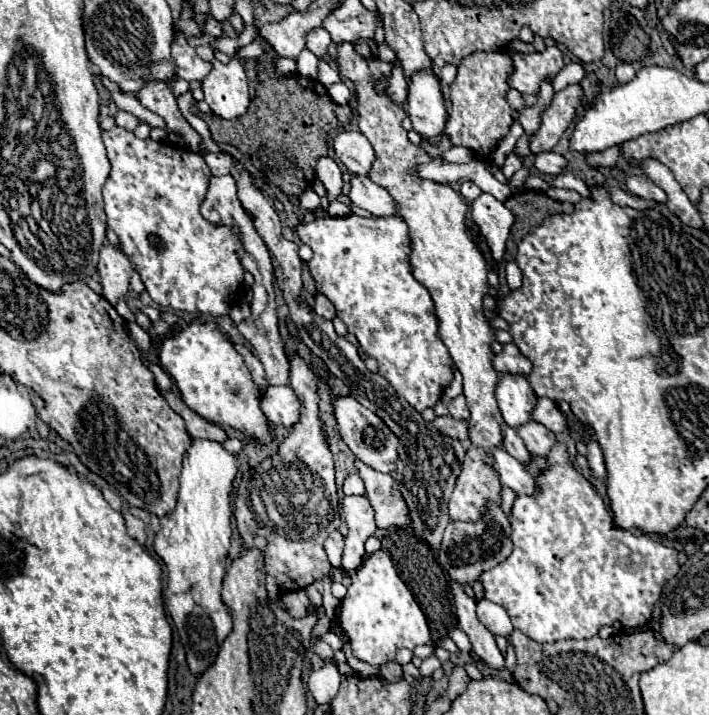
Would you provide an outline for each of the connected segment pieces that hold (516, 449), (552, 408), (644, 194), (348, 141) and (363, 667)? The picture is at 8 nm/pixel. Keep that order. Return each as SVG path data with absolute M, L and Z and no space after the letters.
M503 424L503 430L505 430L503 448L505 448L505 450L507 450L507 452L513 456L513 458L517 458L521 464L529 464L531 454L529 454L529 450L525 450L525 444L521 442L521 438L519 438L517 430L509 428L507 424Z
M539 398L537 406L533 410L533 420L547 426L551 432L567 430L567 424L565 424L561 410L557 408L555 400L549 400L549 398Z
M629 176L627 178L627 190L639 198L645 198L645 200L655 200L661 204L667 202L667 194L645 176Z
M339 132L335 136L335 154L337 158L347 166L351 174L367 176L371 170L371 164L375 160L375 150L371 142L361 132Z
M331 626L331 632L339 634L339 636L343 638L343 642L345 642L343 652L345 652L345 656L347 656L347 664L351 666L351 670L353 670L353 674L355 674L355 676L359 676L359 678L371 678L371 676L379 676L379 668L369 666L369 664L365 664L365 662L357 662L357 658L353 658L351 650L349 650L349 640L347 640L347 638L341 634L341 628L339 628L339 626Z

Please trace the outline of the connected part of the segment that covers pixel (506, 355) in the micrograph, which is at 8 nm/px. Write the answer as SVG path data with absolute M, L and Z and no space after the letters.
M505 344L503 352L493 358L493 366L501 374L527 376L531 372L531 360L527 356L523 356L515 344Z

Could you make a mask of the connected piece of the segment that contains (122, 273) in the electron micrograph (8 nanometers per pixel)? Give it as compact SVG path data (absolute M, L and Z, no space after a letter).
M107 244L101 250L97 270L101 276L101 284L103 284L103 296L115 306L117 300L123 298L128 292L133 266L121 250L115 250L113 246Z

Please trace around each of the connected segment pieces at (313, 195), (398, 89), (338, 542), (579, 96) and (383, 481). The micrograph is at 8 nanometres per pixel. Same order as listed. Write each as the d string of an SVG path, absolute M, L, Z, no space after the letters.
M305 190L305 194L301 194L301 198L297 198L299 206L301 208L307 208L307 210L315 210L319 204L321 204L321 196L315 192L315 190Z
M397 64L391 72L391 80L389 80L389 98L399 104L399 106L405 106L407 102L407 80L403 76L403 70L401 70L401 64Z
M335 530L327 540L325 540L325 552L329 556L329 562L333 568L341 566L341 556L343 556L343 534Z
M569 84L565 90L557 92L553 96L551 106L545 110L539 132L531 138L531 152L551 152L561 134L567 130L567 126L575 120L577 110L581 108L583 100L583 88L581 84Z
M357 460L357 470L365 482L367 498L375 510L377 528L389 530L395 526L411 524L409 508L397 488L397 480L391 474L377 472L359 460Z

